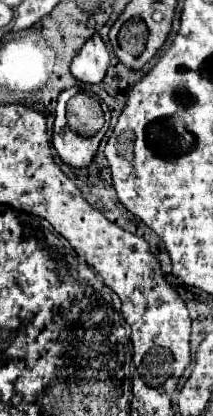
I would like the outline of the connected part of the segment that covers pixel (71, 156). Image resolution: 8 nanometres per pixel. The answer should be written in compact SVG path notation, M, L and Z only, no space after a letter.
M75 87L65 89L57 99L57 115L55 115L55 127L53 127L53 147L57 149L63 163L69 165L71 169L87 169L89 163L93 163L93 159L95 159L99 141L103 139L103 131L99 131L91 139L83 139L67 127L65 105L67 105L67 99L71 99L71 95L75 95Z

